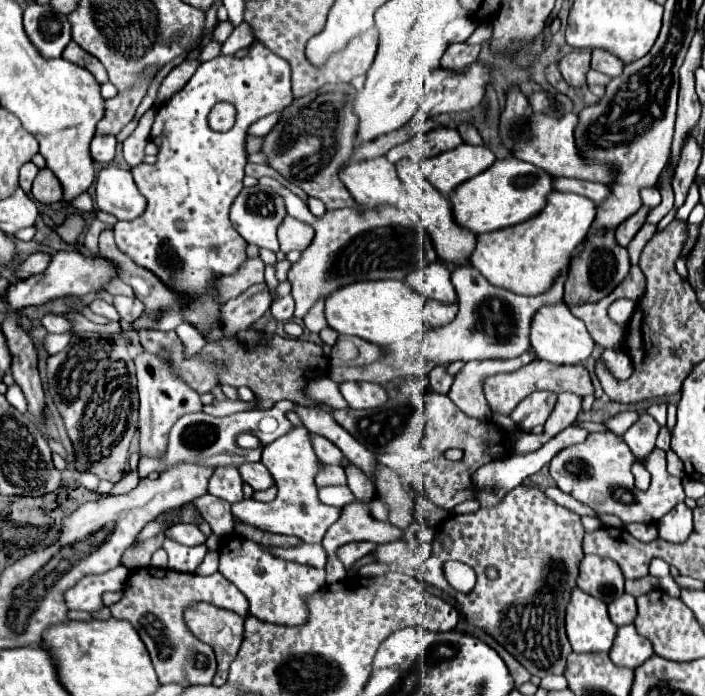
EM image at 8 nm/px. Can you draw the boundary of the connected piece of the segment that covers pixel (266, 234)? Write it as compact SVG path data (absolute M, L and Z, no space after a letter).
M262 186L244 188L230 210L230 220L236 232L246 242L256 244L258 248L268 248L272 252L278 252L276 230L284 218L284 198Z

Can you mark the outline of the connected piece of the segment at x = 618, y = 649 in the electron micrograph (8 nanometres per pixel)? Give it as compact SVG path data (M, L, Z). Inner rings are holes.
M626 624L618 628L614 644L610 648L610 656L614 664L636 668L638 664L642 664L642 660L648 660L652 654L654 654L652 644L636 632L634 624Z

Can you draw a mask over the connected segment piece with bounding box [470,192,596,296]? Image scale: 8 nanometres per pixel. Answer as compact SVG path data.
M550 192L546 206L524 224L480 234L476 248L470 256L470 264L490 282L500 288L508 288L516 294L536 296L546 292L554 282L554 276L570 264L570 252L586 238L586 232L594 220L596 204L586 196L570 192Z

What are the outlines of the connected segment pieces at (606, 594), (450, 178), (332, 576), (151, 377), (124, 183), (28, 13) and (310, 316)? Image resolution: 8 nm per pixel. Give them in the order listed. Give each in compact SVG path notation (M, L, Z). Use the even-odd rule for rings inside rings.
M586 554L578 568L576 586L608 604L624 592L624 574L614 560Z
M460 144L458 148L422 160L420 166L426 180L430 180L434 188L448 196L458 184L490 168L494 160L496 156L486 146Z
M356 500L354 504L348 504L342 512L342 520L334 522L324 540L322 546L328 552L328 566L326 566L326 582L340 582L344 580L344 568L340 560L336 558L336 550L342 544L348 542L374 542L374 544L388 544L402 538L402 530L392 526L390 522L378 522L370 518L366 512L368 502Z
M140 352L134 360L136 364L136 376L138 376L138 394L140 394L140 418L138 418L138 428L140 428L140 454L148 458L162 458L166 454L166 444L168 444L168 432L172 424L190 412L200 412L202 402L200 396L194 394L192 388L182 384L170 372L168 364L160 360L160 356Z
M108 164L98 174L96 204L98 210L110 212L118 220L134 220L146 208L146 200L140 196L132 172L114 164Z
M32 2L24 10L24 30L42 58L60 58L72 40L68 18L48 4Z
M318 298L318 302L310 308L310 312L304 316L304 324L306 328L318 328L318 332L322 328L326 328L326 318L322 318L322 310L324 310L324 298Z

